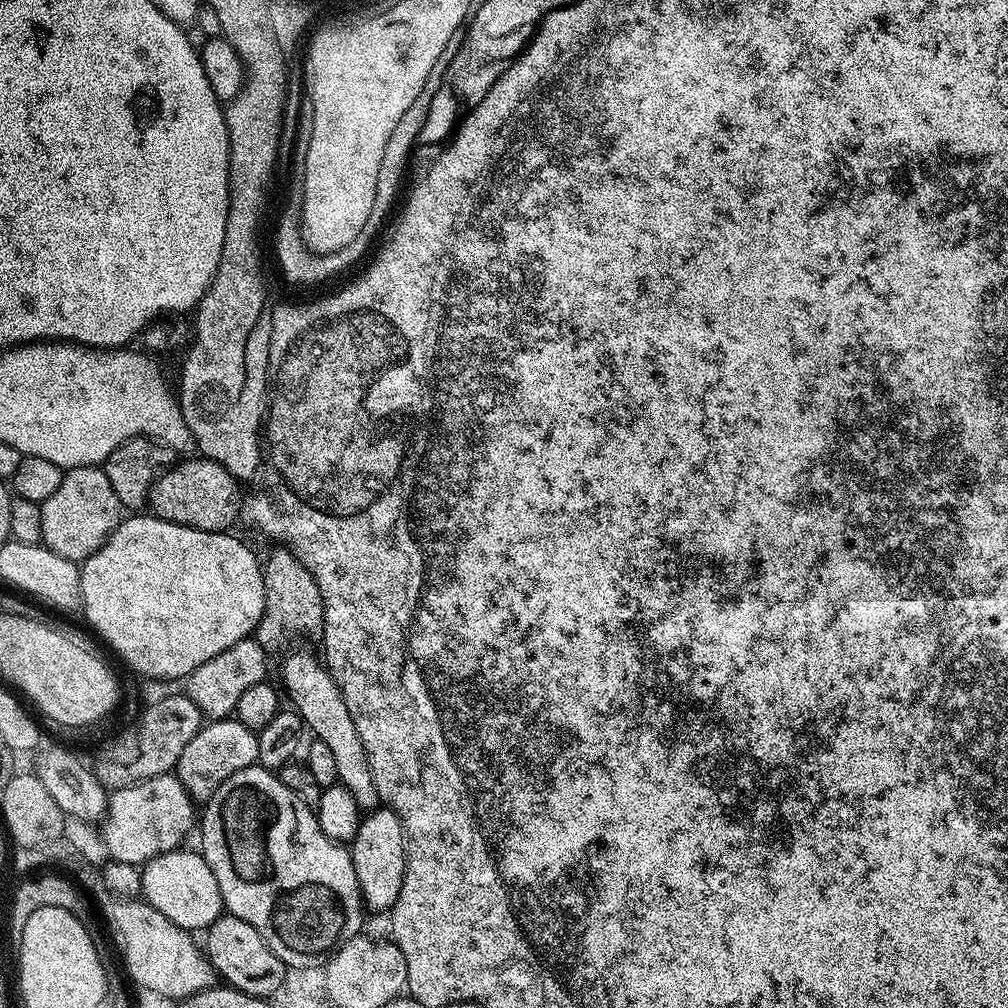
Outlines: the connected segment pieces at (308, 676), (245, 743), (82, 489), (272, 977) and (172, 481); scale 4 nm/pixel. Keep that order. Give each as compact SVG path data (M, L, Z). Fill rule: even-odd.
M296 650L285 657L284 684L292 698L291 705L304 719L305 729L310 730L315 739L326 742L338 769L340 785L354 794L354 802L358 802L361 810L375 810L381 807L380 795L378 786L374 786L366 746L362 746L362 738L358 738L358 726L354 726L354 718L350 718L350 710L346 710L346 702L327 667L308 652L311 651Z
M235 718L212 720L201 726L194 738L190 738L186 750L182 750L182 758L178 758L174 775L180 779L193 801L207 802L218 790L218 786L222 786L222 782L230 778L230 774L238 774L238 770L251 768L257 761L257 733L242 726L242 722Z
M103 467L70 468L65 471L62 486L40 505L42 514L42 543L44 547L62 554L62 558L83 562L103 546L109 534L122 519L122 509L110 478Z
M221 914L203 933L202 947L208 960L212 963L217 975L225 985L237 988L248 996L271 998L282 983L285 965L270 946L266 946L266 938L250 926L250 922L242 922L242 918Z
M192 458L173 463L156 477L156 483L148 493L151 515L203 532L228 532L231 524L242 516L241 485L218 462L203 458L188 459Z

